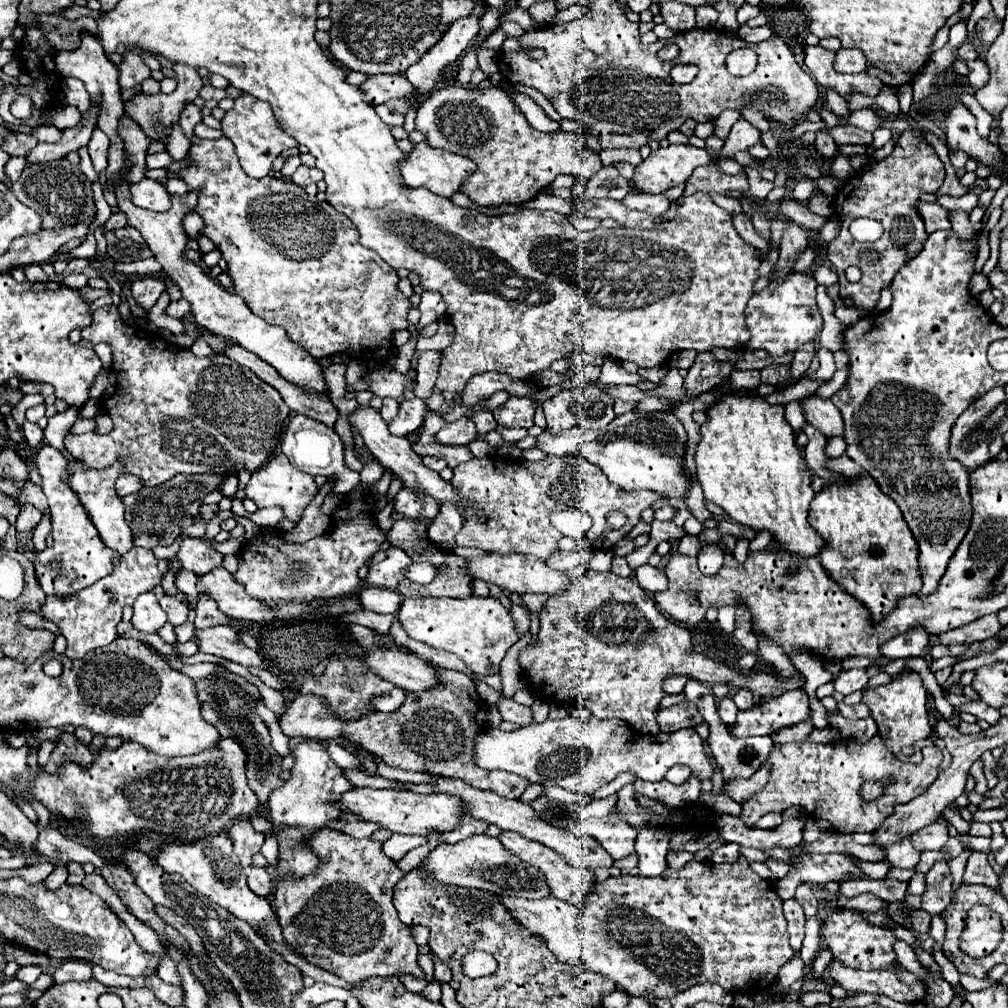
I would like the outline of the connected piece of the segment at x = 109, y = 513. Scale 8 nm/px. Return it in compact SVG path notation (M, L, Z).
M76 461L76 463L70 463L70 469L72 469L70 485L78 493L84 509L88 511L96 529L100 531L100 537L102 537L104 545L114 549L120 555L128 553L132 549L132 533L130 533L130 527L124 521L124 505L114 491L114 483L124 473L124 465L120 465L120 461L116 461L116 465L112 465L104 471L96 471L96 469L88 469L82 461Z

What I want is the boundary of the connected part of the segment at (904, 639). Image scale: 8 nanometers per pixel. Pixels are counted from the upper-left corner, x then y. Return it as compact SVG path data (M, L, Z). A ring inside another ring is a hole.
M908 631L904 635L896 635L884 645L880 645L880 655L886 659L902 659L902 657L920 657L926 649L928 633L926 631Z

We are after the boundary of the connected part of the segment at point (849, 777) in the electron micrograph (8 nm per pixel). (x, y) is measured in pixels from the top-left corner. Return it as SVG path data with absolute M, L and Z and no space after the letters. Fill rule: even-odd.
M880 733L866 743L840 739L826 745L808 741L776 745L764 763L770 767L766 787L742 801L742 813L738 817L744 821L744 825L752 827L766 813L782 813L788 807L798 805L812 817L828 821L838 833L874 833L880 827L880 821L894 813L896 805L904 805L912 797L918 797L936 779L942 763L942 751L936 745L928 745L922 749L922 757L922 763L918 765L898 761L892 753L888 753ZM886 777L892 777L896 783L888 785L880 799L864 801L860 797L860 787L864 781Z

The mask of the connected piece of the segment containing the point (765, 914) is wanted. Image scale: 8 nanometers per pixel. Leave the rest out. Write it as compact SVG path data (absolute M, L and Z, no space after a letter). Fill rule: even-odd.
M744 857L736 863L720 865L692 859L682 869L666 869L658 877L610 875L604 883L596 883L582 907L574 907L552 895L540 901L502 895L500 903L512 913L518 925L542 937L558 961L570 965L582 961L590 971L612 979L636 997L668 999L698 983L718 983L728 993L766 993L774 987L780 967L794 957L794 949L788 943L782 899L770 881L750 869ZM658 947L670 951L670 959L658 955Z

